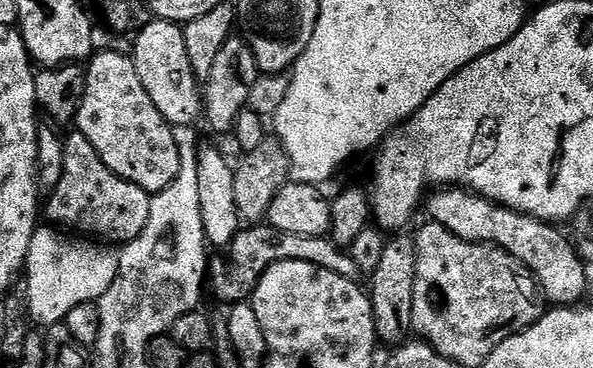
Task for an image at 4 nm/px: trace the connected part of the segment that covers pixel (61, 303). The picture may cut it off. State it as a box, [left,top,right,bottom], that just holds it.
[24,224,118,328]

